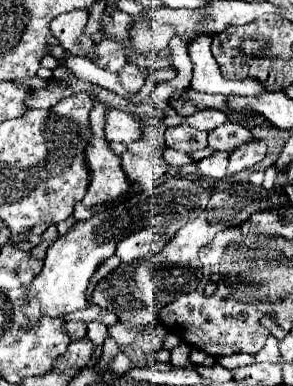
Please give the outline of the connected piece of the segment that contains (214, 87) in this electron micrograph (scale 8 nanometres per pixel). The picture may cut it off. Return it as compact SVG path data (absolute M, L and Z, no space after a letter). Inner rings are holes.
M201 34L195 40L189 42L187 52L189 58L193 62L193 80L191 80L191 88L199 90L199 92L207 92L207 94L261 94L263 88L259 86L259 82L233 82L221 76L219 72L219 64L213 60L211 54L211 42L213 36L211 34Z

